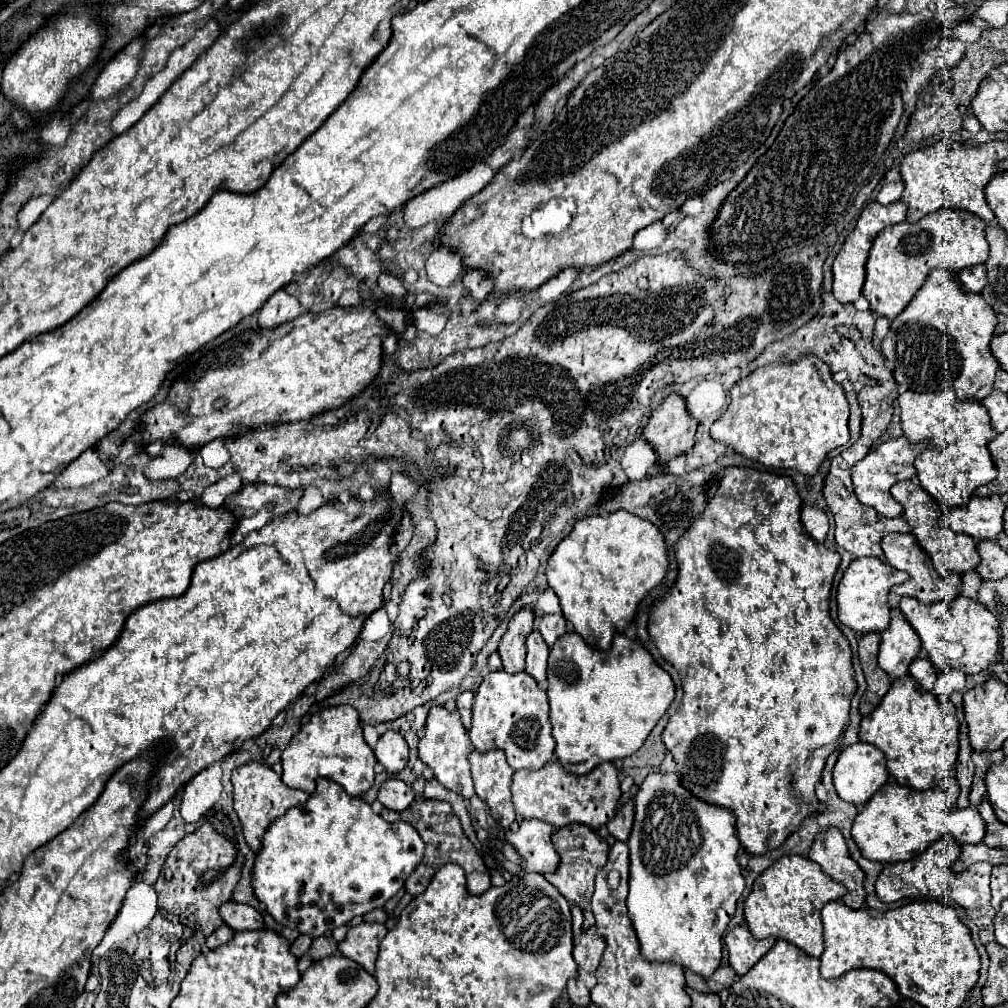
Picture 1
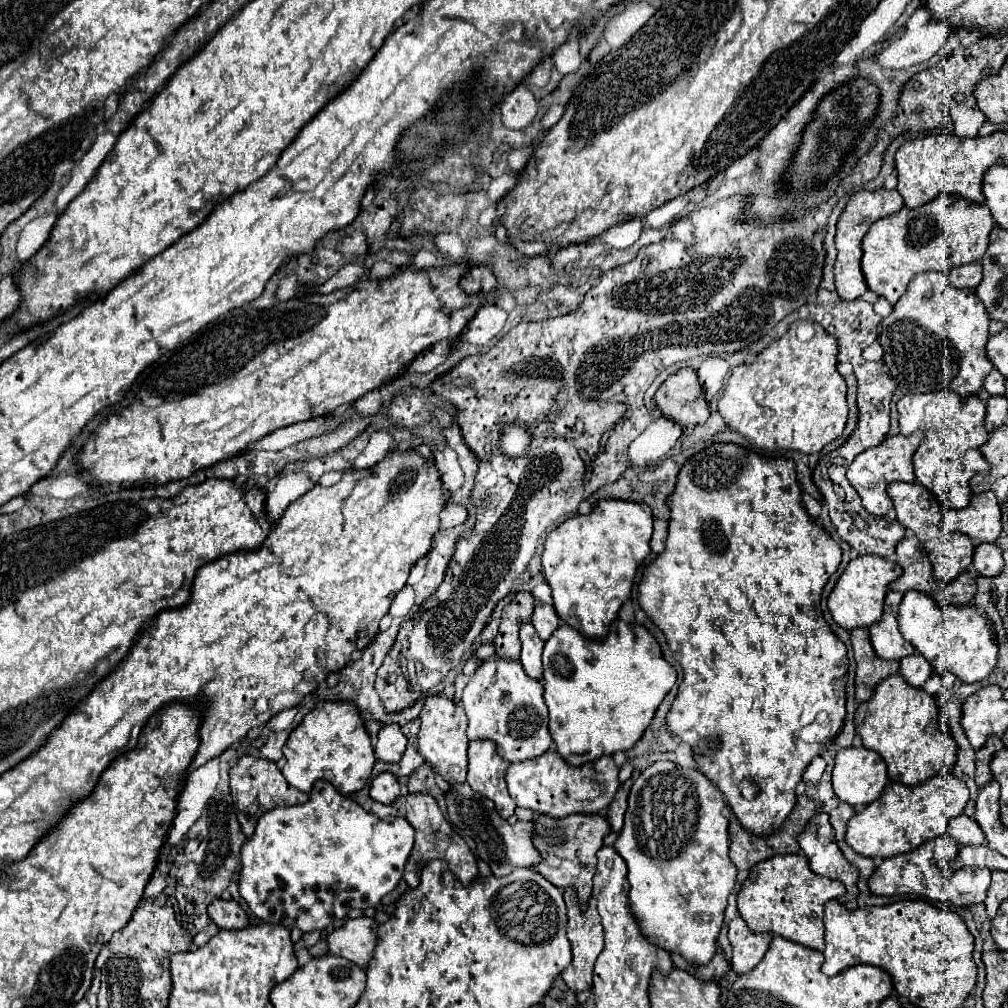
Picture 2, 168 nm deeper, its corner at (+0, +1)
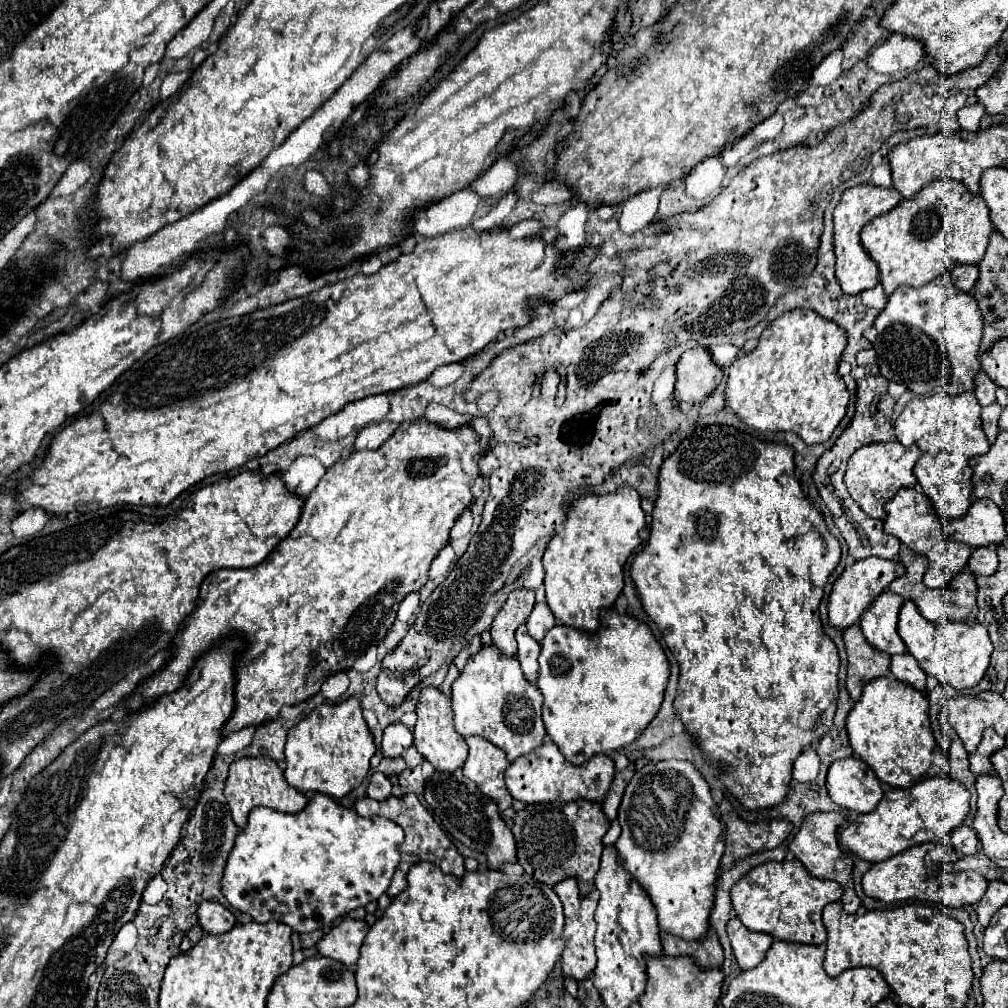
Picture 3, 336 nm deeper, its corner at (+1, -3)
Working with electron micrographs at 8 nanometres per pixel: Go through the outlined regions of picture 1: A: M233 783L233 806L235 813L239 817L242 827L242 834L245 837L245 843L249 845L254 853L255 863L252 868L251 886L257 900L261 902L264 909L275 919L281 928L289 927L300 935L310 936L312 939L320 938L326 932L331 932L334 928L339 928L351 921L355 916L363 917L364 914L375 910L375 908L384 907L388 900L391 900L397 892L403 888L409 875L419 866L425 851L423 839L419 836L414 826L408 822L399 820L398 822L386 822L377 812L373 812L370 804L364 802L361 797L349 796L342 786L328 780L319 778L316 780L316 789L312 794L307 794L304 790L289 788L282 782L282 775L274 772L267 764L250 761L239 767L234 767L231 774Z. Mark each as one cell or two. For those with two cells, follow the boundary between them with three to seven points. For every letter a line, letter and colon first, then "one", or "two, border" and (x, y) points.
A: two, border (309, 794), (302, 804), (293, 805), (264, 830), (260, 840), (260, 847), (256, 853)

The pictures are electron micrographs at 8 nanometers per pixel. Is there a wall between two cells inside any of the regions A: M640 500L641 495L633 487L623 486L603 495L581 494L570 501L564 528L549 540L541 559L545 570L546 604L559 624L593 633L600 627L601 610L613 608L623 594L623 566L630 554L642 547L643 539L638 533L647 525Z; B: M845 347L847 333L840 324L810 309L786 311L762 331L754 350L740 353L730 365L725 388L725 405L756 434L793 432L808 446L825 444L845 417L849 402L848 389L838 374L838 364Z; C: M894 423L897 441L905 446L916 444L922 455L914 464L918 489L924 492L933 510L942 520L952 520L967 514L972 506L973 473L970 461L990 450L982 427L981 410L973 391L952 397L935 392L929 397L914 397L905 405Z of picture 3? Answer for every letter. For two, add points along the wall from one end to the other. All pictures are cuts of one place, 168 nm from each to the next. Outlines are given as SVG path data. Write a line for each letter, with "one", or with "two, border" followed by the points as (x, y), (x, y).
A: one
B: one
C: one

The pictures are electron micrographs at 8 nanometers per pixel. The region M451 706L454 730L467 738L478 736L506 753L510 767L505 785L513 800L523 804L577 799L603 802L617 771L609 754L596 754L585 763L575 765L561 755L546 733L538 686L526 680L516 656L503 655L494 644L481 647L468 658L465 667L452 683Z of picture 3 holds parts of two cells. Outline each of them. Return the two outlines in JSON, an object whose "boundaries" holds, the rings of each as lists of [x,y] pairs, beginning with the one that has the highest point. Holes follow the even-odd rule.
{"boundaries":[[[[494,644],[481,647],[468,658],[465,667],[452,683],[451,706],[454,730],[467,738],[478,736],[493,743],[513,762],[540,747],[547,737],[543,723],[541,697],[538,686],[526,680],[516,656],[503,655]]],[[[546,737],[540,747],[511,762],[505,772],[505,785],[513,800],[523,804],[553,801],[569,803],[577,799],[603,802],[616,771],[614,760],[609,754],[596,754],[585,763],[572,764],[561,755],[557,745]]]]}

